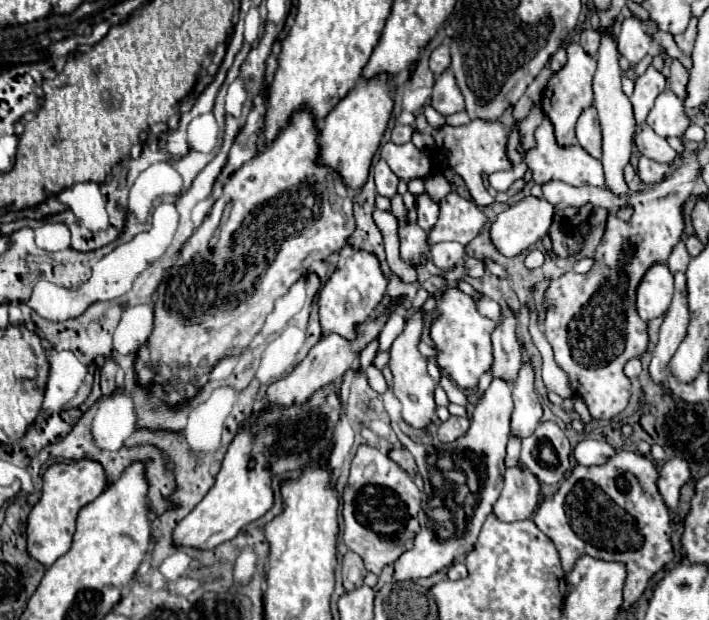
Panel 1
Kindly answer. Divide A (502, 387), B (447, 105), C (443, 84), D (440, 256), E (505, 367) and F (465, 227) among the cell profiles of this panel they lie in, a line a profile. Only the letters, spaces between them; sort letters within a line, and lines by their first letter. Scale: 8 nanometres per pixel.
A
B C
D
E
F

